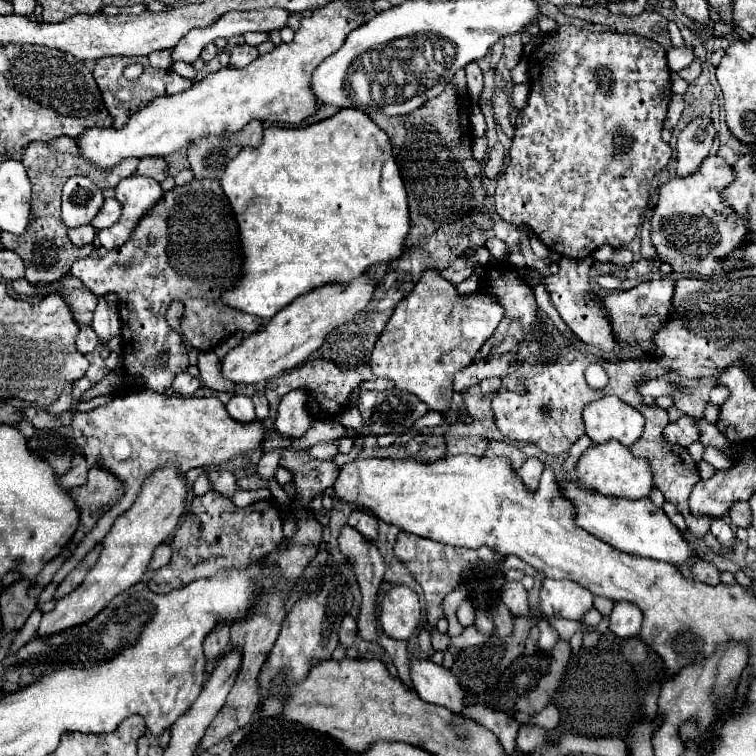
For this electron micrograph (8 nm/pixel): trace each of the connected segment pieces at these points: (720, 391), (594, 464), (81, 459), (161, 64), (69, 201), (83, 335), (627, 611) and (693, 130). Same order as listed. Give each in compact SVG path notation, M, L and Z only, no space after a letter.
M715 386L709 394L709 401L715 405L722 406L730 396L730 392L725 387Z
M607 441L603 445L593 445L587 451L583 451L583 455L577 461L577 479L587 491L629 499L643 499L653 487L653 473L649 469L649 463L645 459L633 457L627 447L619 445L619 441Z
M75 455L73 457L73 467L59 477L59 485L65 485L65 489L73 489L73 487L79 487L87 481L87 461L85 461L85 455Z
M155 51L149 55L149 65L155 69L171 69L171 63L169 51Z
M71 177L63 185L61 221L67 229L91 225L103 201L103 191L89 177Z
M81 327L75 343L77 343L77 349L87 355L87 353L93 353L95 351L95 347L99 345L99 337L93 331L93 327Z
M627 601L615 603L611 615L609 615L609 629L617 637L637 637L643 623L643 613L637 605L631 605Z
M697 117L693 119L679 135L679 157L677 157L677 177L689 177L699 169L703 159L709 155L711 143L715 137L715 129L711 125L711 119Z

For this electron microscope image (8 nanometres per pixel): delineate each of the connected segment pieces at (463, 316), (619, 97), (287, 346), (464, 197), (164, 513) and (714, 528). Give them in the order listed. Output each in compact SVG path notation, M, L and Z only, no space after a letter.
M427 271L409 297L397 305L383 329L369 365L377 377L387 377L397 389L419 397L431 411L447 413L453 397L453 375L473 363L475 353L503 319L503 307L487 295L459 299L451 281Z
M559 27L557 33L545 35L543 41L533 49L529 55L529 101L525 109L517 113L515 123L515 137L509 149L511 163L507 165L505 173L497 181L495 189L495 209L501 219L513 223L513 225L527 225L531 231L555 253L563 257L591 257L601 245L611 245L613 249L625 247L629 241L633 241L641 215L649 203L649 185L657 171L667 167L667 161L671 159L671 147L663 143L661 129L663 119L667 115L667 105L671 97L671 75L667 65L667 53L665 49L645 37L639 35L621 35L617 31L603 31L603 33L591 33L581 27Z
M363 275L341 285L323 285L305 297L295 299L291 305L287 305L287 309L281 309L281 313L277 313L261 331L247 335L225 355L221 361L221 375L233 383L259 383L299 367L315 349L323 345L325 337L333 329L351 321L355 313L367 307L373 291L375 283Z
M461 69L455 73L455 77L439 97L429 99L417 111L397 117L389 117L379 111L369 115L391 137L393 155L401 167L401 175L409 195L409 209L413 219L411 233L415 235L415 241L427 239L437 229L451 225L465 215L475 215L487 205L489 197L481 181L483 167L471 153L471 145L475 139L469 123L471 107L473 103L467 93L465 71Z
M167 465L165 469L159 469L157 473L147 477L135 503L115 519L113 527L105 535L103 549L95 567L87 571L85 581L73 593L57 601L53 611L43 613L37 635L53 635L73 625L89 621L115 595L135 585L145 575L155 547L163 543L179 523L183 509L185 509L185 479L175 473L173 465Z
M711 517L711 533L721 541L723 549L733 547L733 529L721 517Z

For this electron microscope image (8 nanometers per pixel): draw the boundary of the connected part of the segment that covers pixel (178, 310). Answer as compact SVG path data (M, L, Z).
M173 301L167 309L167 323L179 331L179 321L181 321L181 315L183 315L183 303L181 301Z

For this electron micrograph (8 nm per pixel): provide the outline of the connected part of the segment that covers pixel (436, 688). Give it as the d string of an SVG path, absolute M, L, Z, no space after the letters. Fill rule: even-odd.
M411 659L411 681L419 697L427 703L443 705L453 713L463 709L463 691L455 675L443 665L433 663L431 659Z

